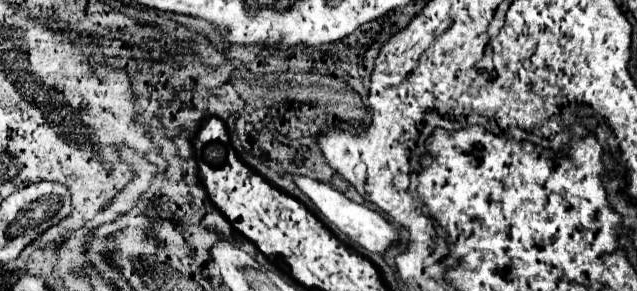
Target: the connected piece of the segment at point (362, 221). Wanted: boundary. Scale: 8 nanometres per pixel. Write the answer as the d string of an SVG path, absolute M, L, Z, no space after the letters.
M294 176L292 180L342 234L346 234L352 242L360 244L368 252L384 254L390 246L396 246L400 242L400 234L396 232L396 228L382 214L378 214L378 212L374 212L374 210L370 210L370 208L366 208L362 204L356 204L356 202L348 200L344 194L336 192L330 184L324 184L324 182L306 178L306 176Z

